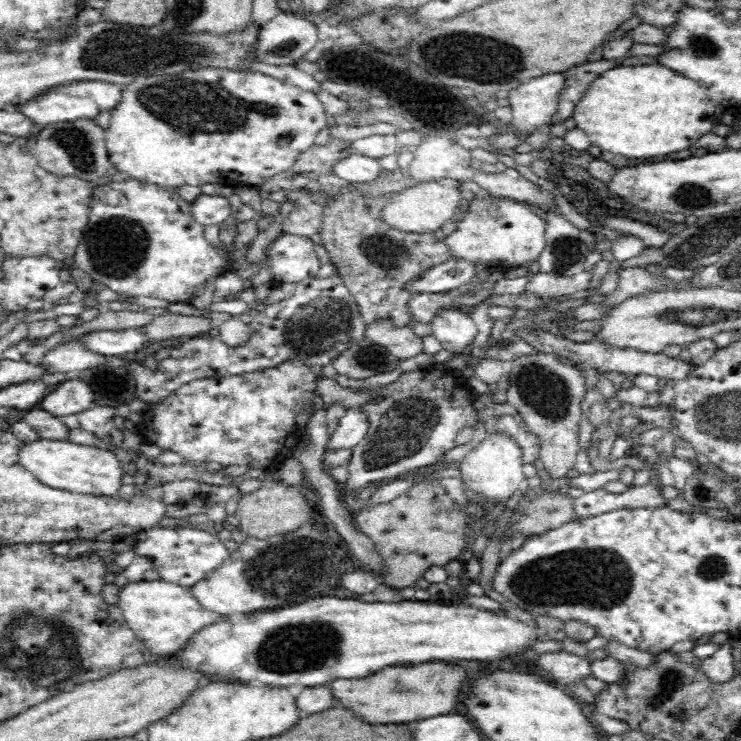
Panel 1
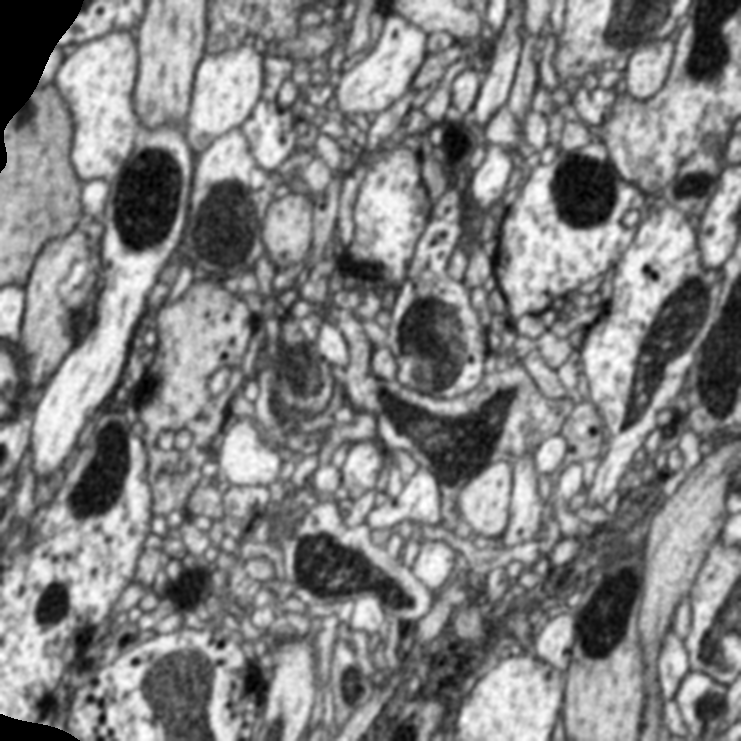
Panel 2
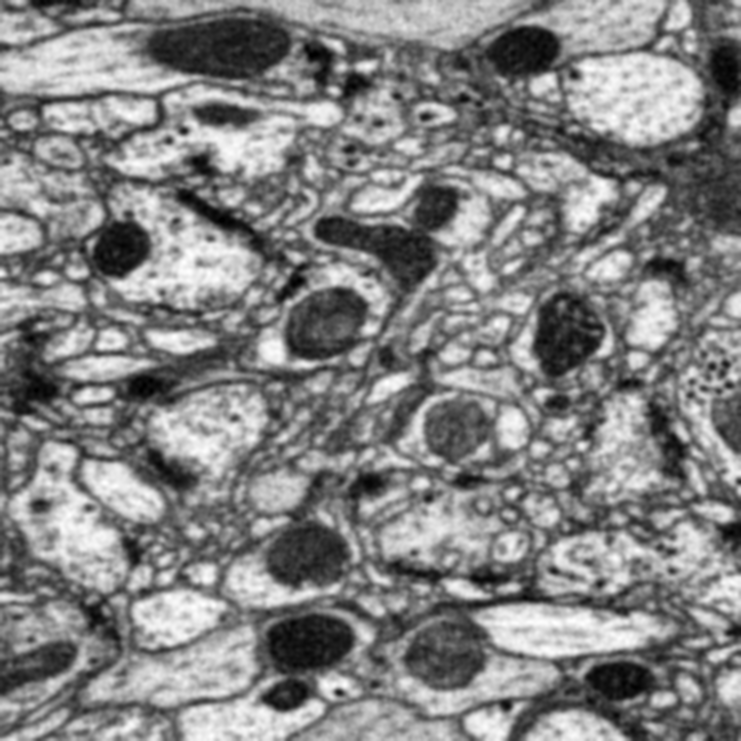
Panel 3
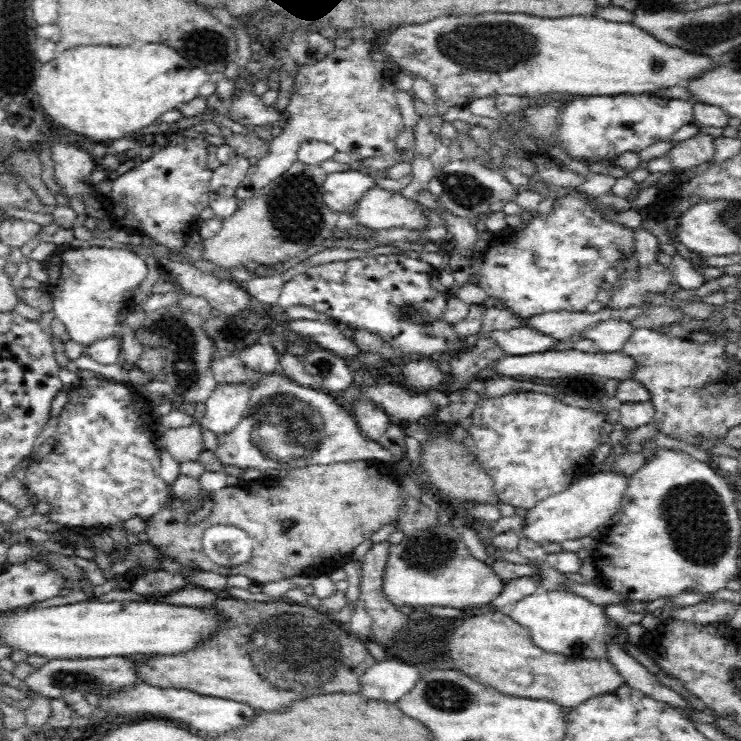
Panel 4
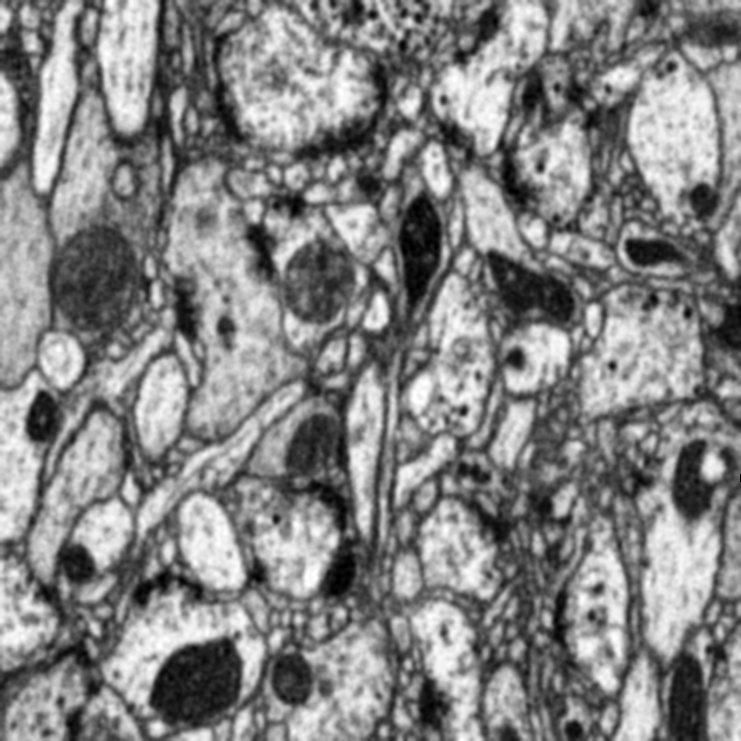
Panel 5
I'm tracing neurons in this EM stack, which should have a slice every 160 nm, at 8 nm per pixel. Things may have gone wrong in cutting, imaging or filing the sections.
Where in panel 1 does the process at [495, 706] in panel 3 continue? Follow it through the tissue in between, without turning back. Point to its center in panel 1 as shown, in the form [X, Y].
[447, 740]

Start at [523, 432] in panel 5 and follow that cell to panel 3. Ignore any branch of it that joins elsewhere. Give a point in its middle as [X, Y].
[372, 199]

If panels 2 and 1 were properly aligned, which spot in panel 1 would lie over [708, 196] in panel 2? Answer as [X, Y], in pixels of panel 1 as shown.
[75, 132]

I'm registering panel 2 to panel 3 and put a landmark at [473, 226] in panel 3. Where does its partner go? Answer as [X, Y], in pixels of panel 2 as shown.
[461, 523]

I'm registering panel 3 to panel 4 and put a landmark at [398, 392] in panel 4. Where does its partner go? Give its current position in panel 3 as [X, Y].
[342, 392]

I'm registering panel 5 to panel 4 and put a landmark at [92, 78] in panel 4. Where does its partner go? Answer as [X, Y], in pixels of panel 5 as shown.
[677, 109]

